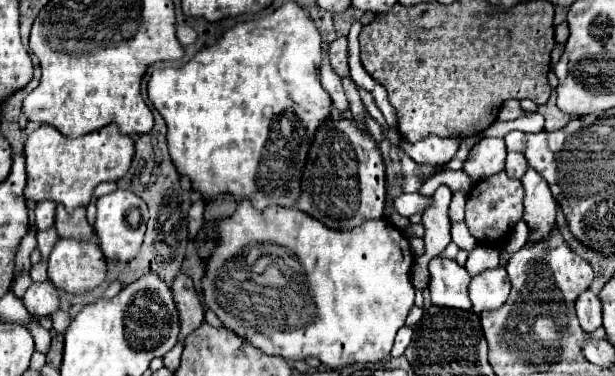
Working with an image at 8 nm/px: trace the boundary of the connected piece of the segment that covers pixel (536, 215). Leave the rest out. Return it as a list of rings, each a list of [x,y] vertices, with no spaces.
[[[528,168],[528,172],[522,178],[526,196],[524,196],[524,222],[528,224],[528,242],[542,242],[544,238],[548,238],[548,234],[556,228],[556,200],[550,194],[548,184],[544,182],[544,178],[534,170]]]

